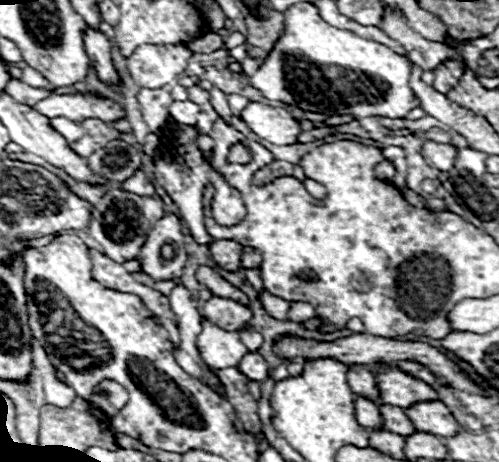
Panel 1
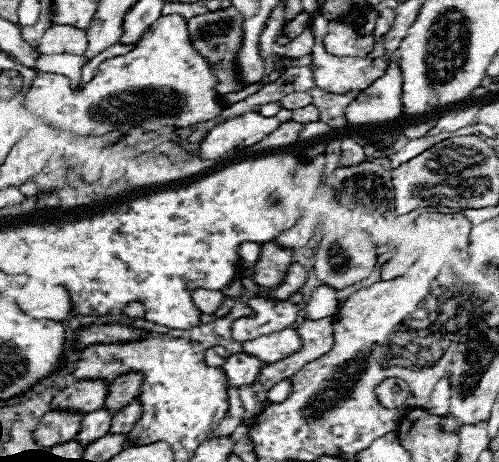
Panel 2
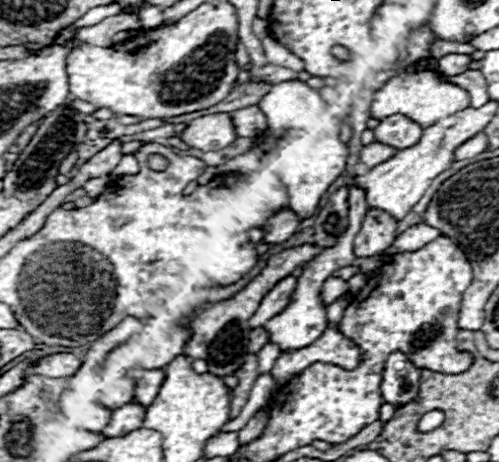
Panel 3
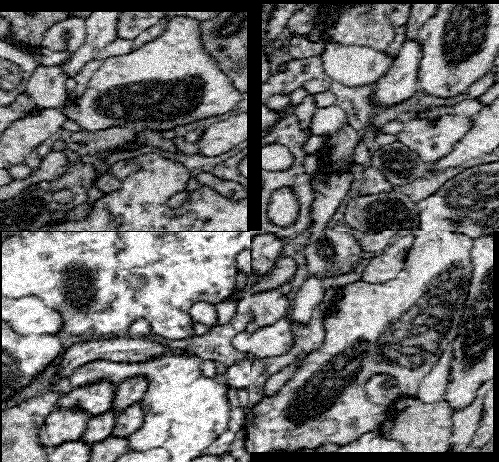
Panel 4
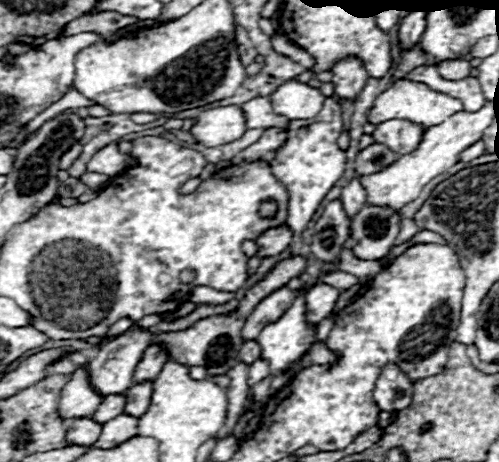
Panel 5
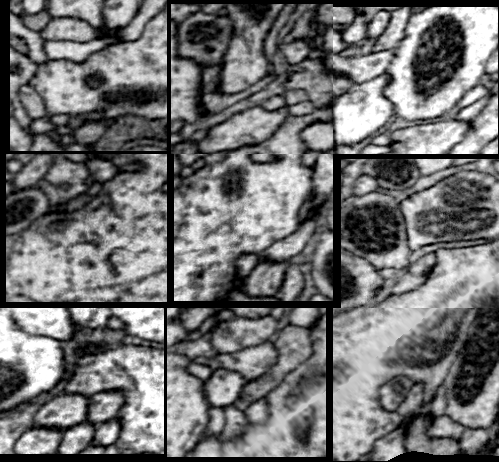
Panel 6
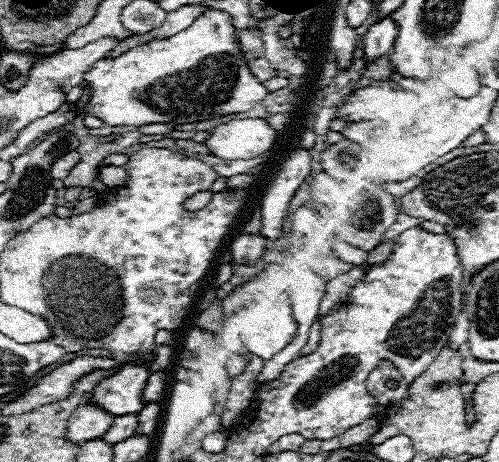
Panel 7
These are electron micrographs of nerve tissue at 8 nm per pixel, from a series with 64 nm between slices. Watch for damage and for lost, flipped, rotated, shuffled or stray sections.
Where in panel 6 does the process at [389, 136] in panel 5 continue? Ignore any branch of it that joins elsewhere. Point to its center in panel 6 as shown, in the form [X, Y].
[423, 148]

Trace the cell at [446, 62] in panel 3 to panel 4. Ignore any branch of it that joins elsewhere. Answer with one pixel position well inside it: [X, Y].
[479, 89]

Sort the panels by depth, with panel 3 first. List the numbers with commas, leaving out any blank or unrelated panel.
3, 5, 7, 1, 4, 2, 6

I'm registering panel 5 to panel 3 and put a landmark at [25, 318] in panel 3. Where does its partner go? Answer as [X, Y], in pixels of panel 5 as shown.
[30, 312]

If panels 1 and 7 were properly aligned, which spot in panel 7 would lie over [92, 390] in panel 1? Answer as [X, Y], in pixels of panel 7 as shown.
[402, 380]

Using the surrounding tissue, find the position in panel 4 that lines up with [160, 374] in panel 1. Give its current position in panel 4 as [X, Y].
[332, 364]

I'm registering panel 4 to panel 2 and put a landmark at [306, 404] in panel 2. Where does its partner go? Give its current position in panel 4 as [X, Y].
[297, 403]

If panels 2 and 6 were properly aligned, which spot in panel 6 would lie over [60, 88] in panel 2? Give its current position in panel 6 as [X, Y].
[66, 73]

